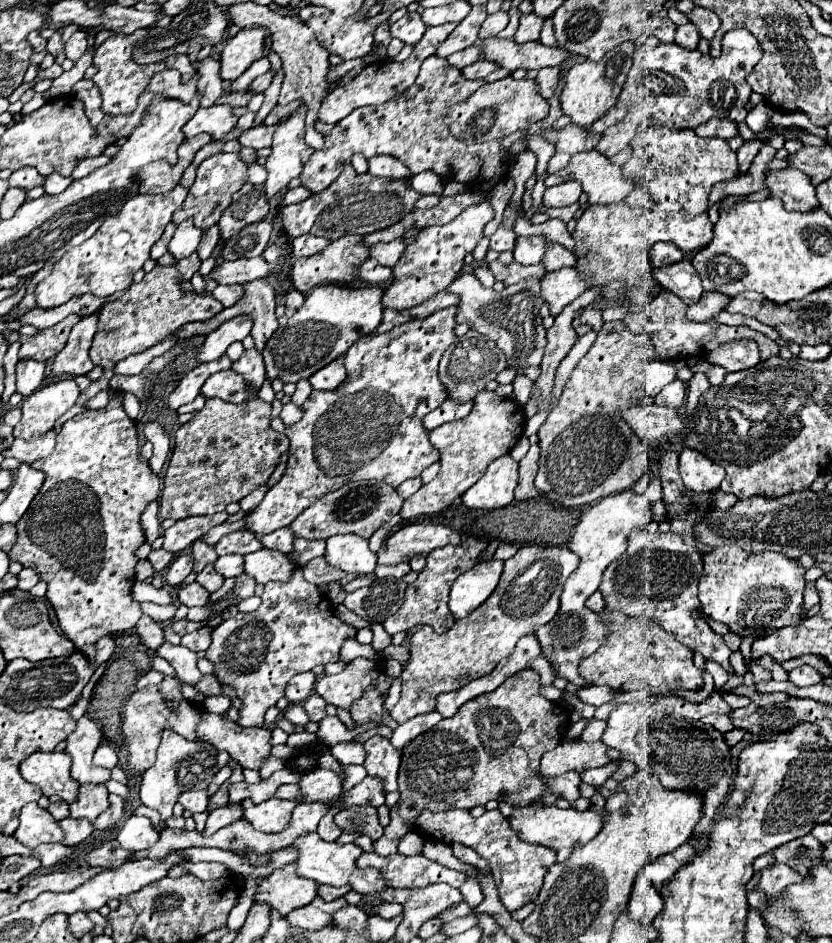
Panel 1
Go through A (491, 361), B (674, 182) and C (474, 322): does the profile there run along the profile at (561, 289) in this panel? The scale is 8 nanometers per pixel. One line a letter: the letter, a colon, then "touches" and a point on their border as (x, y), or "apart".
A: apart
B: touches (581, 277)
C: touches (540, 292)

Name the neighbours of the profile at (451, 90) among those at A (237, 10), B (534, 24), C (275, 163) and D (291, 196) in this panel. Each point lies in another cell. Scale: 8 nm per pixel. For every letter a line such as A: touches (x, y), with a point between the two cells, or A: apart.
A: touches (322, 144)
B: apart
C: touches (305, 163)
D: touches (306, 188)

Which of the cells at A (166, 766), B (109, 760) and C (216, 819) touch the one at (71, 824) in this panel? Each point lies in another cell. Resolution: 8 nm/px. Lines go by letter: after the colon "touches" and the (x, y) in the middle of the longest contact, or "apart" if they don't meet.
A: apart
B: apart
C: apart

